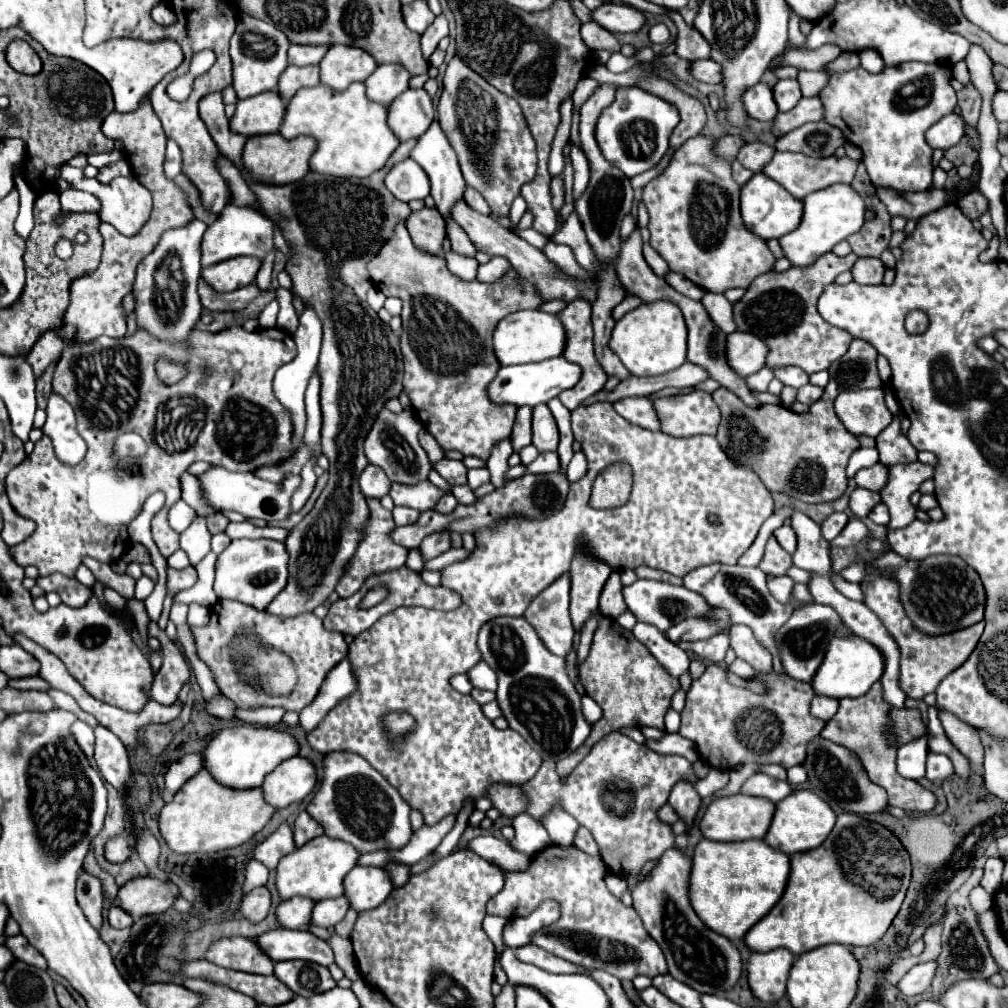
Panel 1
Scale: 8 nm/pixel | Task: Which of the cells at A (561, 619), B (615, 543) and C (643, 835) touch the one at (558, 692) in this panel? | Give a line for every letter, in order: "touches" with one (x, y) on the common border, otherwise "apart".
A: touches (541, 639)
B: touches (489, 621)
C: touches (548, 761)

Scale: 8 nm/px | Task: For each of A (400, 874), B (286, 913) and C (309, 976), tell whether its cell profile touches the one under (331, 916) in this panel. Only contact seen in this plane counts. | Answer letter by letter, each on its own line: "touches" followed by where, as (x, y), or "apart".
A: apart
B: touches (311, 913)
C: apart

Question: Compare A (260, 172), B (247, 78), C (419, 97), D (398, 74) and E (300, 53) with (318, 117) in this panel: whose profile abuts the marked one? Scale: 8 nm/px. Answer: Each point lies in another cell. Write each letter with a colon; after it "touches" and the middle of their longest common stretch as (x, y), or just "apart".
A: touches (301, 135)
B: apart
C: touches (390, 126)
D: touches (370, 98)
E: apart

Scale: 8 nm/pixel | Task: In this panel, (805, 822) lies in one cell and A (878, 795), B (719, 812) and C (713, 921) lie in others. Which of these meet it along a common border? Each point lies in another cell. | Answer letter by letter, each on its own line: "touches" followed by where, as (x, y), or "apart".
A: touches (816, 791)
B: touches (771, 821)
C: touches (775, 847)

